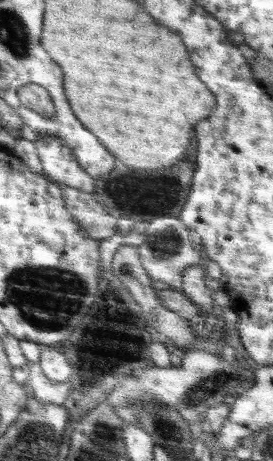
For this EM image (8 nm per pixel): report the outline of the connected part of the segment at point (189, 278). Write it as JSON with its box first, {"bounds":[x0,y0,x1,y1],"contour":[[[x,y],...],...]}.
{"bounds":[182,264,215,311],"contour":[[[199,264],[191,265],[183,271],[182,291],[187,295],[187,298],[194,302],[199,311],[214,311],[215,301],[212,299],[213,290],[206,287],[204,266]]]}

